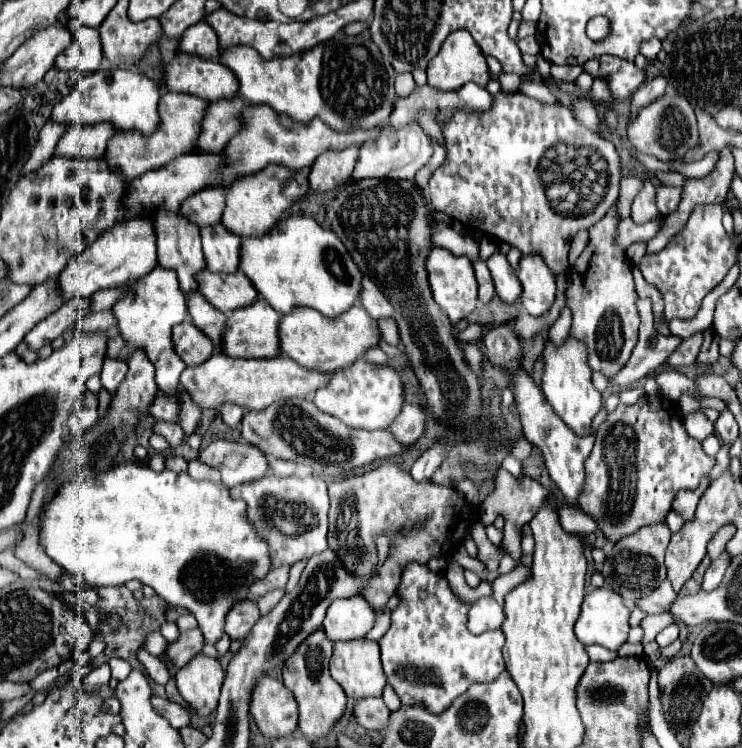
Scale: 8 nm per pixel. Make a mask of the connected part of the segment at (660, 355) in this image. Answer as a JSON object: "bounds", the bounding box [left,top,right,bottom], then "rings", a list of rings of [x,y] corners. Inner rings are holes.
{"bounds":[610,298,682,388],"rings":[[[638,298],[638,312],[640,312],[640,338],[638,344],[628,360],[628,364],[614,376],[610,382],[618,384],[620,388],[628,388],[640,378],[644,378],[648,372],[654,372],[660,368],[668,356],[680,346],[682,338],[678,336],[662,336],[654,330],[652,324],[652,302]]]}

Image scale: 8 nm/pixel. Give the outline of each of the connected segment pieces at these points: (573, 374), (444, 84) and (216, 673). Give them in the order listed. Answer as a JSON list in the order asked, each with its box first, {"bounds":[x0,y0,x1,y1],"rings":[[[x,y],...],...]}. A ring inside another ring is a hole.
[{"bounds":[542,336,602,436],"rings":[[[568,336],[562,346],[556,346],[550,340],[546,340],[542,350],[542,360],[544,360],[542,390],[548,402],[574,434],[588,436],[590,424],[602,408],[602,394],[592,384],[592,368],[588,366],[588,350],[584,342]]]},{"bounds":[426,30,488,90],"rings":[[[458,30],[446,38],[440,52],[430,60],[426,74],[428,86],[436,90],[458,90],[462,82],[476,82],[478,86],[488,84],[486,58],[466,30]]]},{"bounds":[176,654,224,716],"rings":[[[198,654],[188,666],[176,674],[176,686],[184,702],[198,712],[208,716],[216,710],[220,688],[224,680],[224,670],[216,658]]]}]

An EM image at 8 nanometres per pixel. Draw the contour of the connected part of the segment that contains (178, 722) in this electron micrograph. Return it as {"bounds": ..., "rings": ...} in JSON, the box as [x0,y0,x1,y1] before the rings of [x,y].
{"bounds":[152,696,190,730],"rings":[[[152,696],[152,706],[158,714],[164,714],[164,718],[170,722],[170,726],[174,726],[176,730],[178,728],[184,728],[190,724],[190,714],[184,706],[176,704],[176,702],[170,702],[166,698],[160,698],[160,696]]]}

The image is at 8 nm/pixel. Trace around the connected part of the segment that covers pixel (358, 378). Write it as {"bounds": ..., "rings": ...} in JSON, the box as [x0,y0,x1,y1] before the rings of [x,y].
{"bounds":[314,360,402,430],"rings":[[[366,360],[354,362],[350,368],[338,370],[330,376],[330,382],[316,390],[314,404],[318,410],[342,420],[350,428],[384,430],[390,426],[402,408],[402,382],[396,370],[390,366],[374,366]]]}

